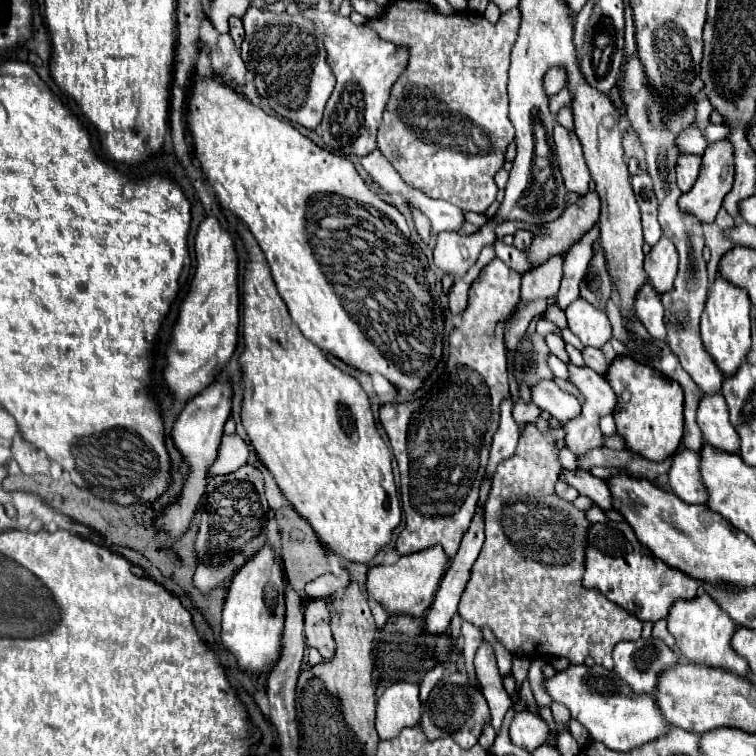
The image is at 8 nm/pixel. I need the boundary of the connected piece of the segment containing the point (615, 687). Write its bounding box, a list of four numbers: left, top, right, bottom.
[546,666,670,752]

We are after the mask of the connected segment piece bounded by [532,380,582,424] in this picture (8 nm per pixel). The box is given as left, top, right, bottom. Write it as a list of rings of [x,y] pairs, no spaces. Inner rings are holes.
[[[538,382],[532,388],[532,400],[546,412],[550,412],[556,420],[560,420],[562,424],[566,424],[568,420],[576,418],[582,412],[580,402],[576,400],[576,396],[560,390],[554,382]]]

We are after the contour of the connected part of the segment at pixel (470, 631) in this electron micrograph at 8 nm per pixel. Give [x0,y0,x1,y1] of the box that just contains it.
[461,622,483,688]

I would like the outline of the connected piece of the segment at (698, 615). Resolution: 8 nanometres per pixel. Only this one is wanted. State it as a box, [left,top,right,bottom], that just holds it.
[666,592,750,676]

